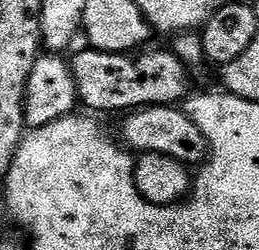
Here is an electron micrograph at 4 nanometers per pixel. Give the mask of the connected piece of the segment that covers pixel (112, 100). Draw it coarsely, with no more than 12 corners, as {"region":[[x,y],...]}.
{"region":[[171,51],[71,54],[93,114],[175,106],[189,70]]}

